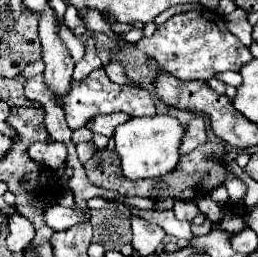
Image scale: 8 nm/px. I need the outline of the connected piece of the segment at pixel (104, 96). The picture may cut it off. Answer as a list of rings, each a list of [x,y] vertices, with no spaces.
[[[103,67],[91,71],[83,81],[73,81],[73,91],[69,91],[69,97],[65,97],[65,119],[71,129],[83,127],[93,115],[113,113],[113,111],[123,111],[129,113],[131,117],[155,115],[155,103],[151,95],[139,87],[123,87],[113,83]]]

